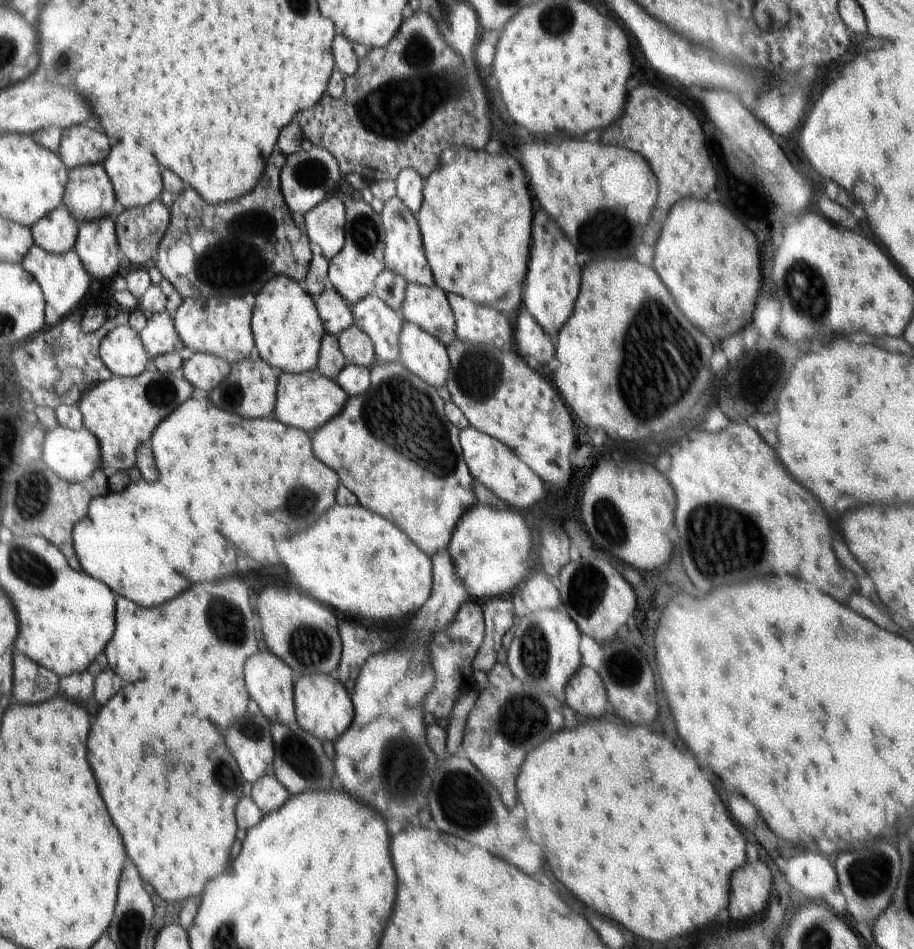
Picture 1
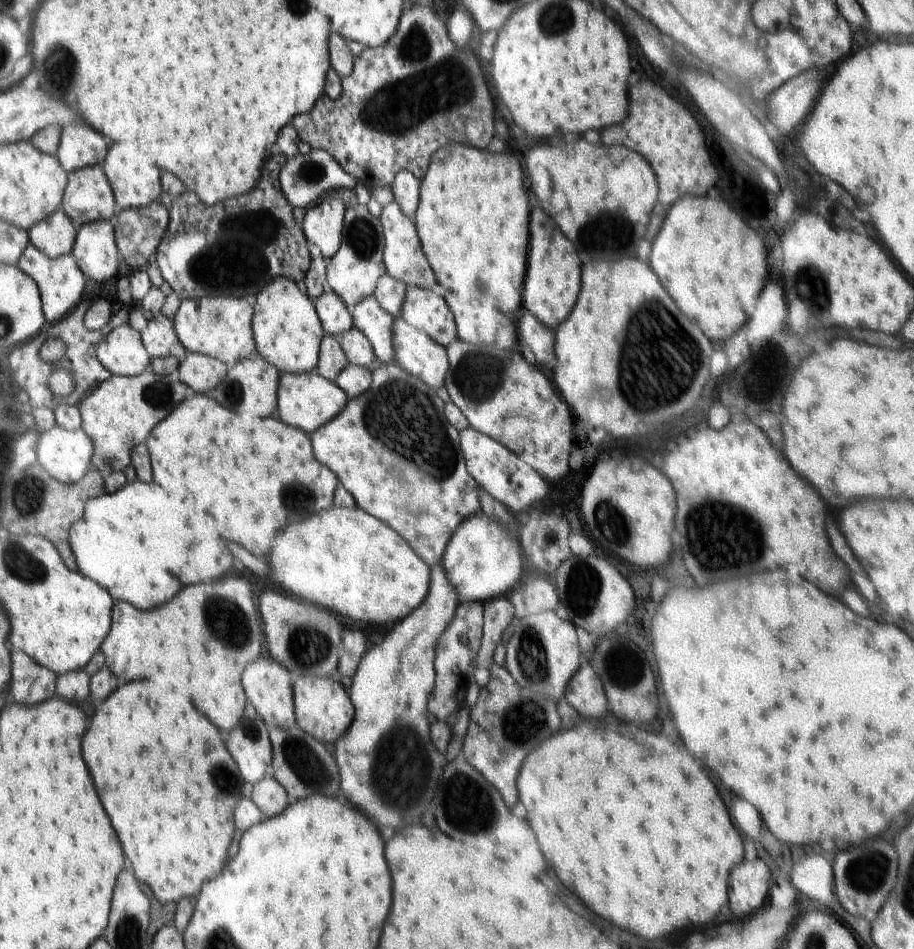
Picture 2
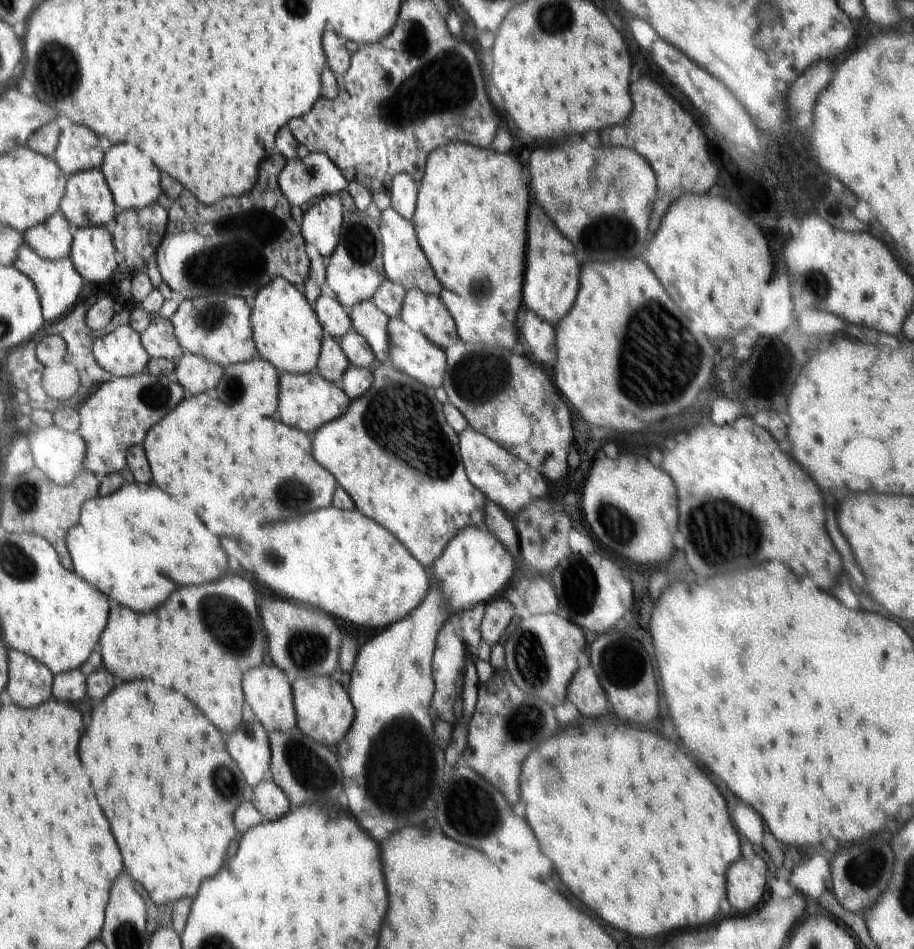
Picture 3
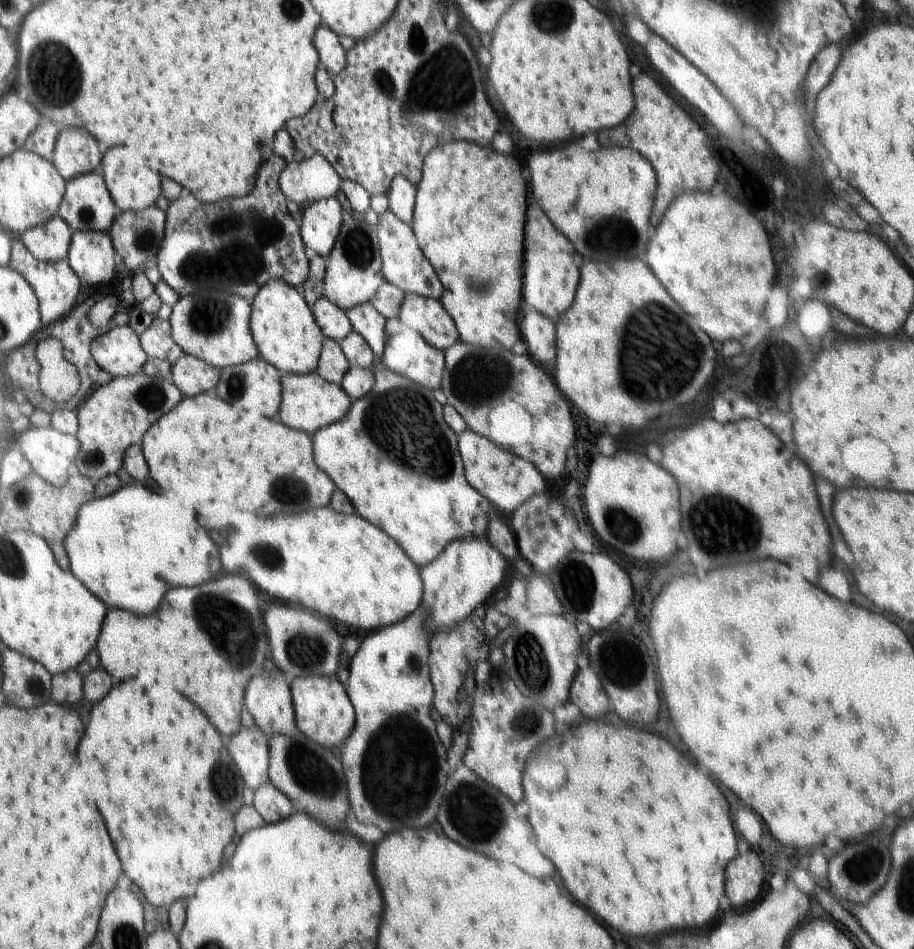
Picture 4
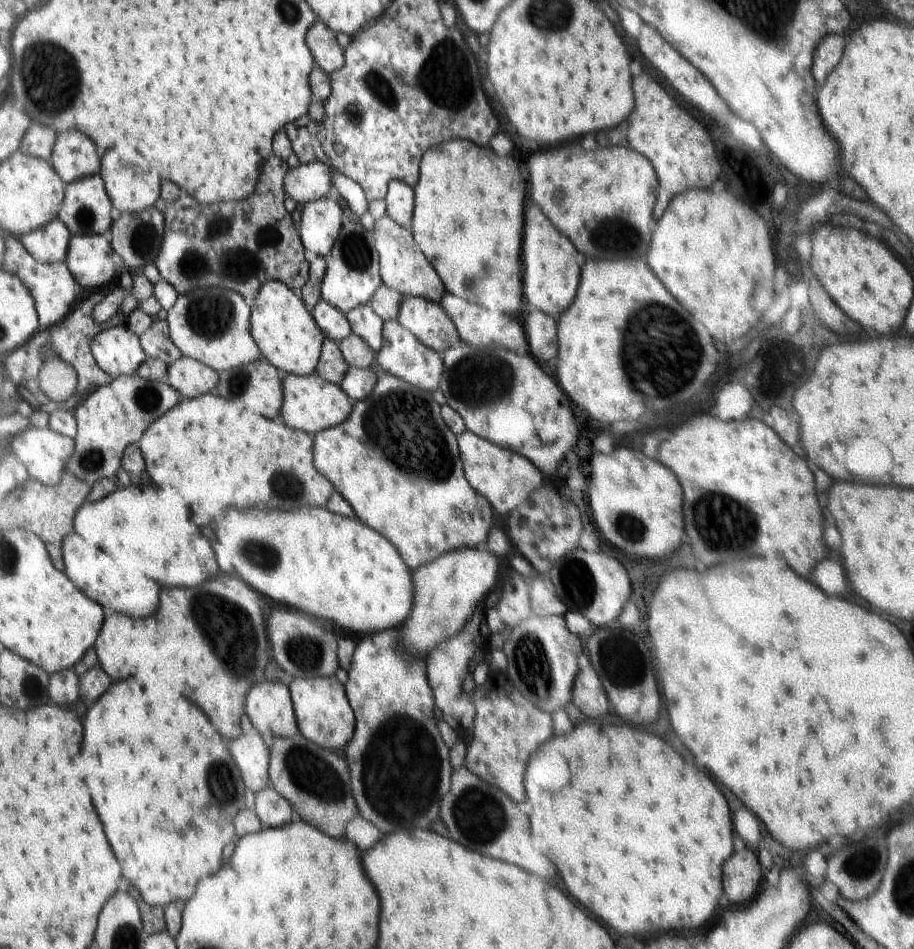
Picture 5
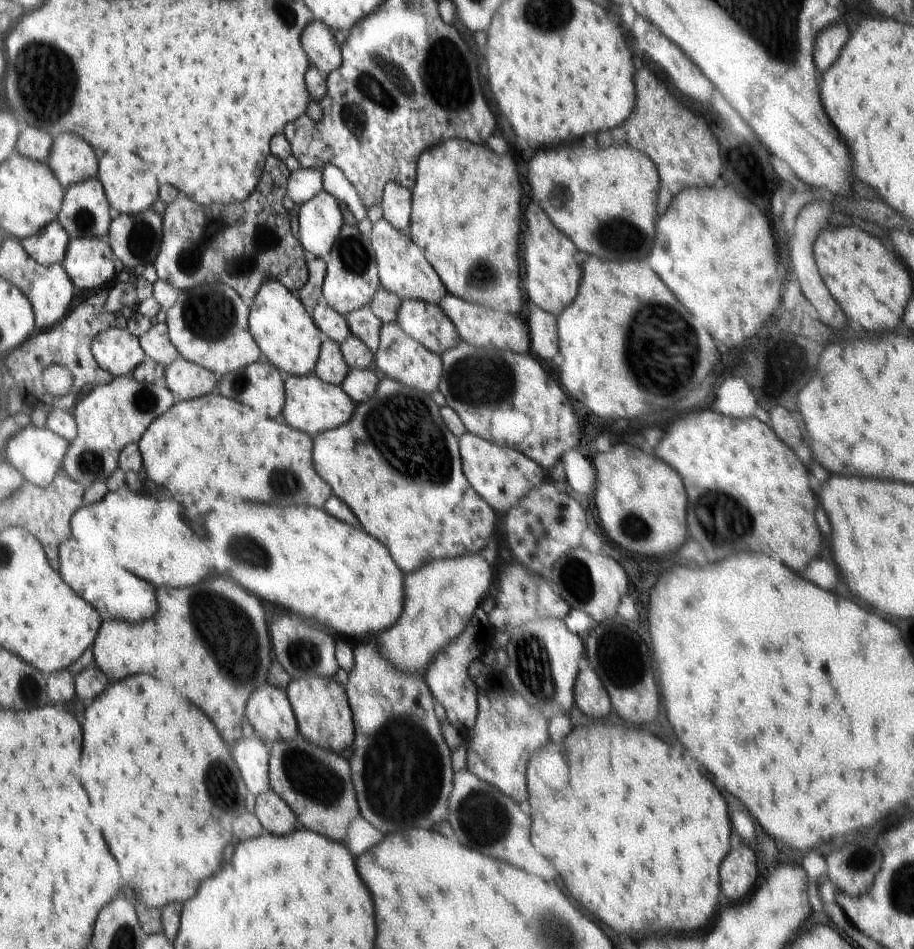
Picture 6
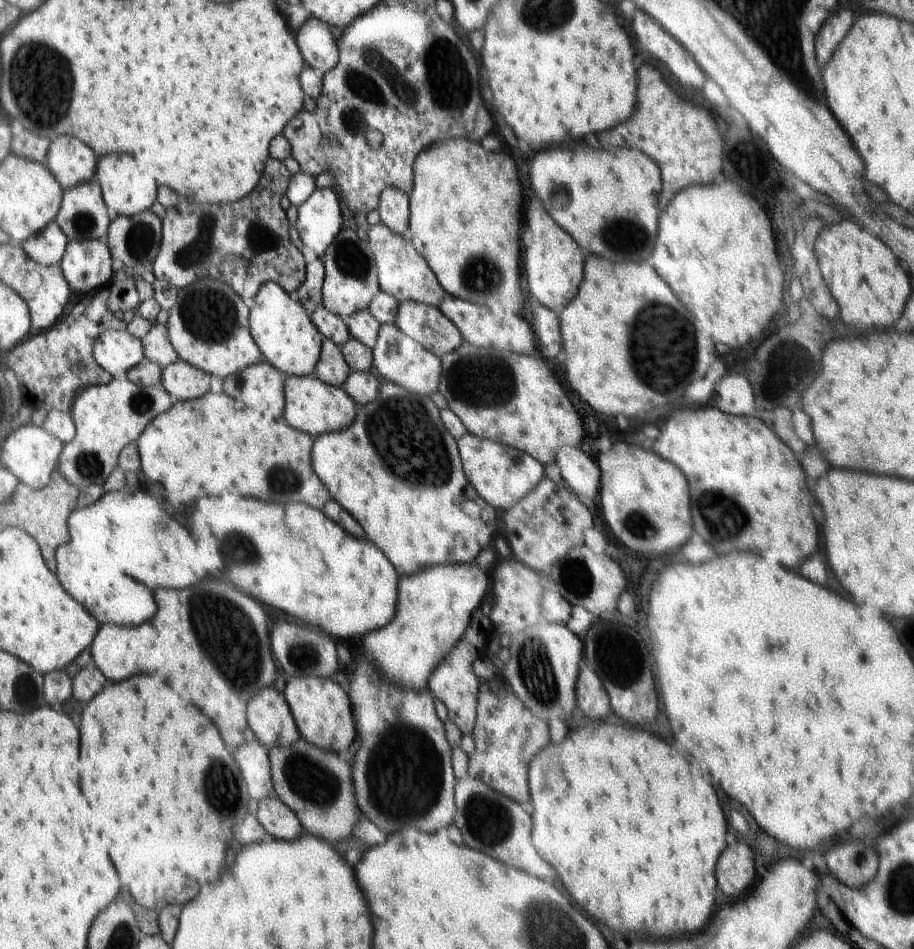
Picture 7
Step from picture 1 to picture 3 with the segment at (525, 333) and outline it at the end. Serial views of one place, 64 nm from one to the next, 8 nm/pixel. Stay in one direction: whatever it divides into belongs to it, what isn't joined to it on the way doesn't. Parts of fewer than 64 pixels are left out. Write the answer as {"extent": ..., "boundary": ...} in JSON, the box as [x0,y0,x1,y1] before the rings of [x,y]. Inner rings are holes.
{"extent":[518,308,557,364],"boundary":[[[525,308],[524,324],[518,329],[527,354],[537,364],[554,364],[557,358],[555,326]]]}

